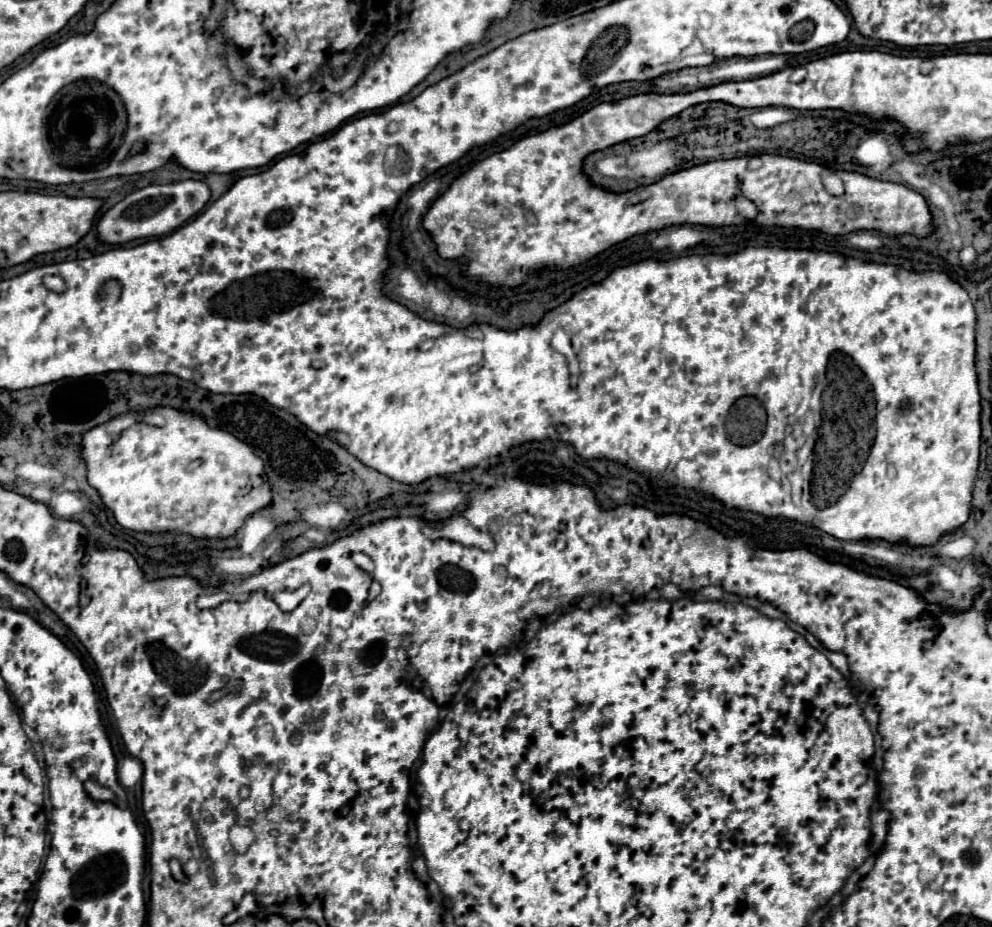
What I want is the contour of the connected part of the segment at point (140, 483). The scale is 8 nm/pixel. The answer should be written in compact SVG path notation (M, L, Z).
M159 407L117 416L83 433L81 455L87 463L87 483L97 489L103 505L113 511L115 521L131 531L227 539L243 527L249 515L273 503L263 459L255 457L253 449L233 434L209 427L199 413L179 413L179 409Z

